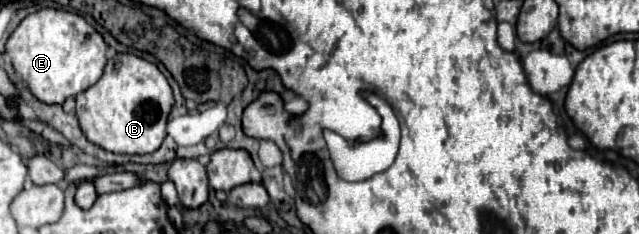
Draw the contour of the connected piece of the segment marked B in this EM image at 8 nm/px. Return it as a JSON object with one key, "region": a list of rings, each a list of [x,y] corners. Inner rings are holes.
{"region":[[[118,54],[116,58],[108,60],[102,78],[76,96],[76,116],[88,142],[116,154],[150,154],[160,148],[166,136],[166,120],[172,104],[172,88],[156,64],[146,62],[134,54]],[[114,62],[122,62],[118,70],[114,70]]]}

